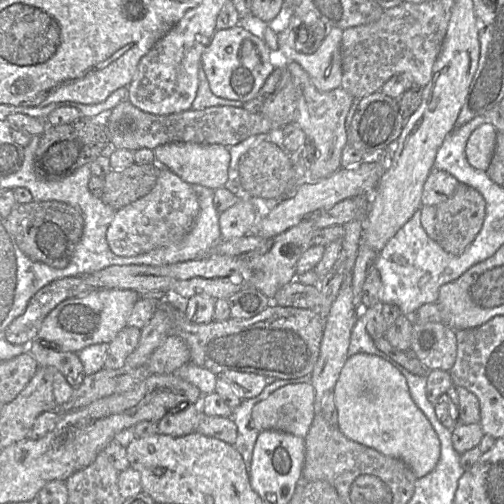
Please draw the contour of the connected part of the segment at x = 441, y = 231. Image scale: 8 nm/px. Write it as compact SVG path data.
M460 183L446 201L436 205L435 241L450 254L462 253L481 230L485 215L484 197Z

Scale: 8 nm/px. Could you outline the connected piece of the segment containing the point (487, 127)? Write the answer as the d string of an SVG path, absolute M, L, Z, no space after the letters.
M490 122L476 128L466 144L466 158L478 170L487 171L493 157L497 129Z

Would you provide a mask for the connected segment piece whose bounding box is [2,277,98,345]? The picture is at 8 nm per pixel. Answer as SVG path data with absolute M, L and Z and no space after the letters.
M66 277L41 288L29 301L25 312L6 328L2 337L14 345L29 345L37 338L46 316L61 302L85 296L95 290L84 277Z

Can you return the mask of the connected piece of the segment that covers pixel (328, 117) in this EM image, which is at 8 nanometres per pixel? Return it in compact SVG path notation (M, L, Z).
M286 63L297 90L298 105L295 123L304 131L308 141L312 142L317 150L316 160L308 169L308 179L317 181L342 167L341 154L348 143L345 120L354 97L341 87L321 92L312 84L309 75L298 63Z

